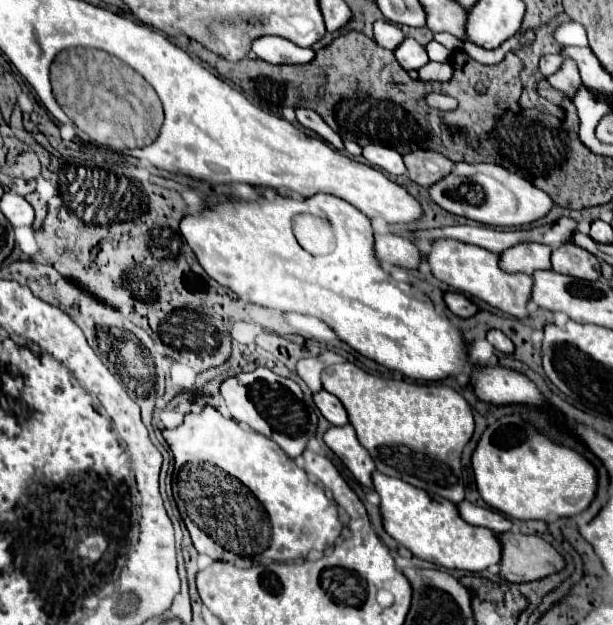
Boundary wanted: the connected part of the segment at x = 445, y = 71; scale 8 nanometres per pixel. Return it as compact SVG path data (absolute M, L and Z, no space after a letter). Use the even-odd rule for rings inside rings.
M429 61L427 65L423 65L419 71L419 79L421 81L447 81L451 79L451 65L449 63L435 63L435 61Z

